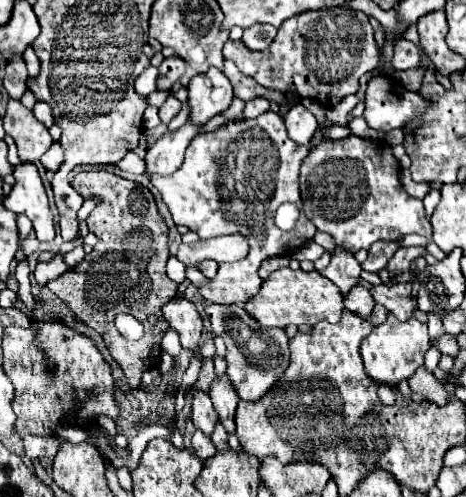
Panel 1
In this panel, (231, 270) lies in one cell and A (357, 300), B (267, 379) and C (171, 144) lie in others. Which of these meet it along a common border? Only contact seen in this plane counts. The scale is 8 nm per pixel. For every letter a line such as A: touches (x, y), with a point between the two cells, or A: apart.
A: apart
B: touches (227, 304)
C: touches (181, 163)

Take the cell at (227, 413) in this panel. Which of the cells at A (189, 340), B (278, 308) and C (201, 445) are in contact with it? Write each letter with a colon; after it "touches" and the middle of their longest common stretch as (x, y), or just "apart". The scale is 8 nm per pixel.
A: apart
B: apart
C: apart

